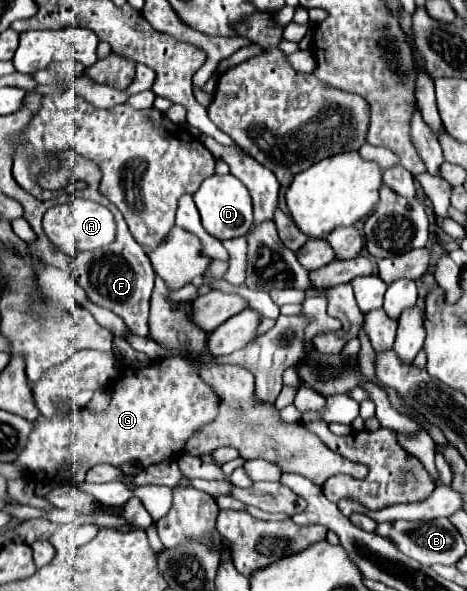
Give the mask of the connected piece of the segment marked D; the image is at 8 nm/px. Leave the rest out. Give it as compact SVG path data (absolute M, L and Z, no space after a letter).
M213 175L201 183L199 191L193 197L195 197L195 205L201 213L203 227L213 237L225 241L225 239L233 239L233 237L241 237L241 235L249 233L249 229L253 225L253 201L249 197L249 191L237 177Z

